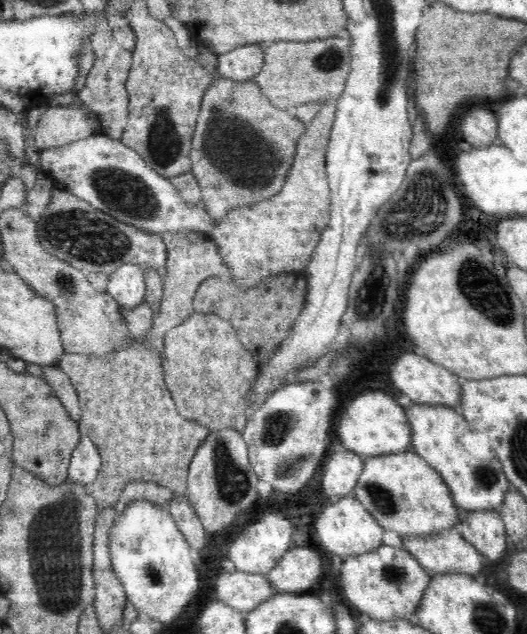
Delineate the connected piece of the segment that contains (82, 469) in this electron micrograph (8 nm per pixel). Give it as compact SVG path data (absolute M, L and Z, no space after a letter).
M85 431L82 432L78 446L72 452L68 480L84 487L91 486L102 467L101 454Z

